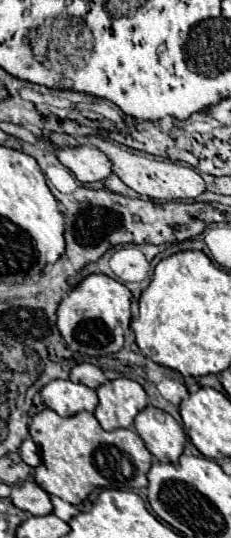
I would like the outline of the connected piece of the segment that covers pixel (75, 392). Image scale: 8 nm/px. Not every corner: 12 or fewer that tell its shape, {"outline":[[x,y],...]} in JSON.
{"outline":[[70,379],[50,381],[40,395],[60,417],[94,411],[94,389]]}

